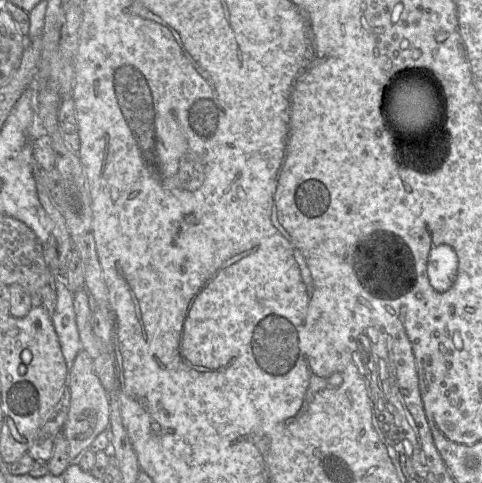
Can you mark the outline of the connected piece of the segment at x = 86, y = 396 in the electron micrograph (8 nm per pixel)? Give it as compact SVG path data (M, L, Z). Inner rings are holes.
M82 349L72 364L67 377L70 390L70 407L62 432L68 442L70 463L89 449L94 439L103 431L109 431L110 405L109 393L98 378L92 358Z

